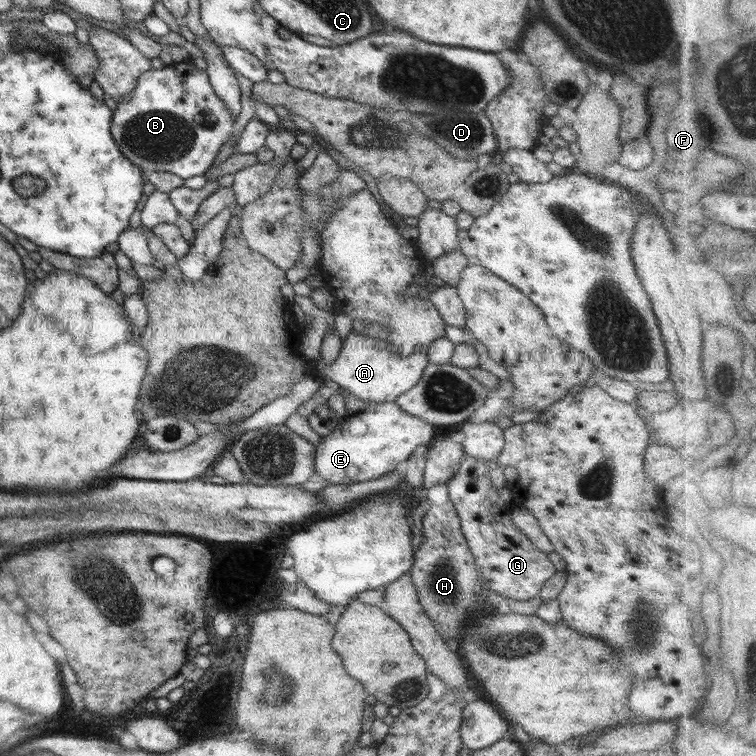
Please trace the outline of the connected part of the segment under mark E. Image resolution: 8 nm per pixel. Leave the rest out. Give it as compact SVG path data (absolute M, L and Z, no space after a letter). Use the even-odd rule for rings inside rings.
M395 401L380 402L380 410L368 410L344 416L333 431L330 431L315 446L315 478L333 484L366 482L392 473L421 444L429 446L437 435L434 424L410 416Z

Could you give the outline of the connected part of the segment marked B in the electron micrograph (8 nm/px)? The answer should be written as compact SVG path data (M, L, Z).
M180 62L150 70L138 78L136 88L124 96L113 111L110 133L120 152L143 171L171 172L180 178L190 178L204 173L213 166L224 142L234 132L235 120L232 111L214 92L206 72L196 68L193 62Z

